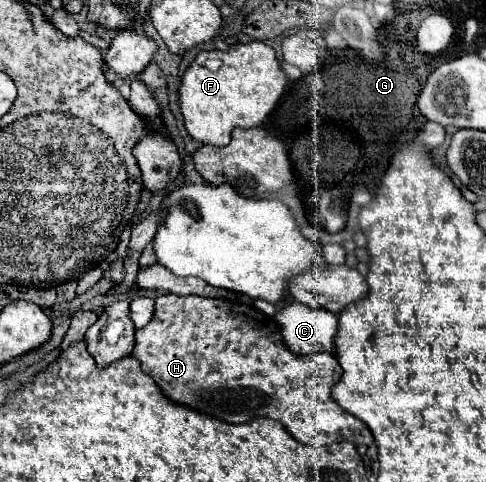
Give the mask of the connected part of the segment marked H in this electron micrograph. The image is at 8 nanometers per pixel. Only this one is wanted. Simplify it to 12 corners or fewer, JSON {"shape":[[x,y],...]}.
{"shape":[[164,294],[132,356],[170,400],[298,442],[370,428],[242,302]]}

